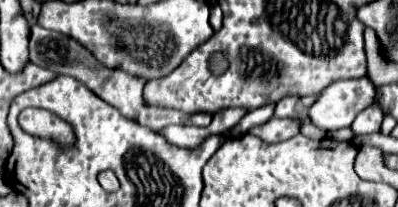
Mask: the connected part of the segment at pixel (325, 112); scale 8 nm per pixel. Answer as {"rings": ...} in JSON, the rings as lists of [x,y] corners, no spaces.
{"rings":[[[368,77],[336,81],[316,97],[314,105],[308,109],[308,117],[324,131],[342,129],[372,103],[372,97],[374,83]]]}

